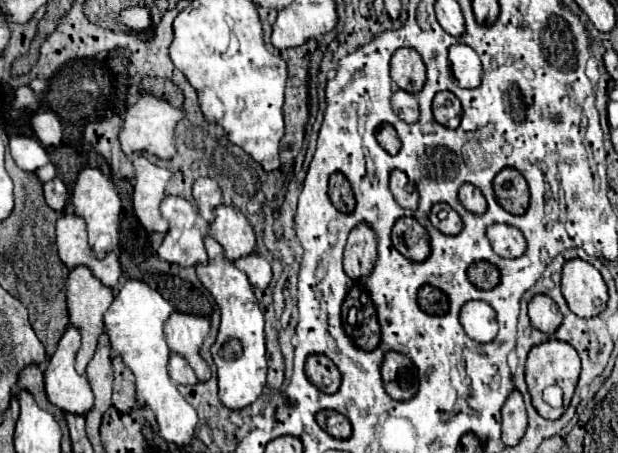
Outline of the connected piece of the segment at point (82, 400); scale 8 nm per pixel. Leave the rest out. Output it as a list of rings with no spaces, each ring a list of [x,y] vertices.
[[[67,327],[63,337],[59,339],[57,351],[51,355],[51,361],[45,369],[45,391],[47,391],[49,401],[57,405],[59,409],[67,413],[75,413],[75,415],[85,415],[93,407],[93,391],[89,387],[87,377],[81,377],[75,371],[75,353],[79,351],[79,347],[81,347],[79,331],[75,327]]]

